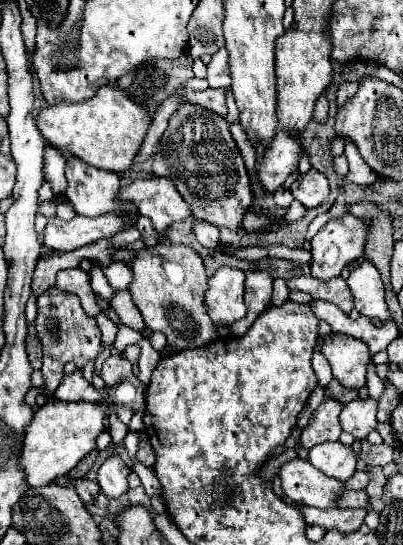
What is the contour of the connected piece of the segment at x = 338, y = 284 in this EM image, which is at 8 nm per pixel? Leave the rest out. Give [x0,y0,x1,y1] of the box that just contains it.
[287,276,353,314]

